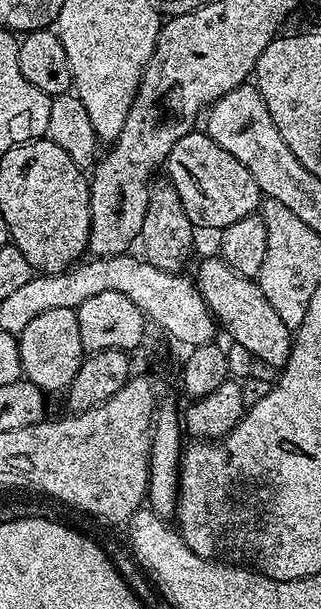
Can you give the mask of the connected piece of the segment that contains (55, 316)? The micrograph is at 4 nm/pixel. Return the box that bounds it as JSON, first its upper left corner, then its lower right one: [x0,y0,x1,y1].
[17,308,85,393]

